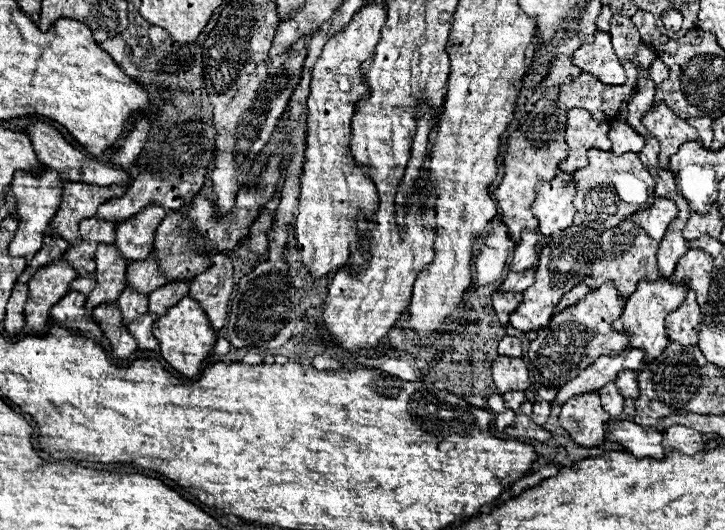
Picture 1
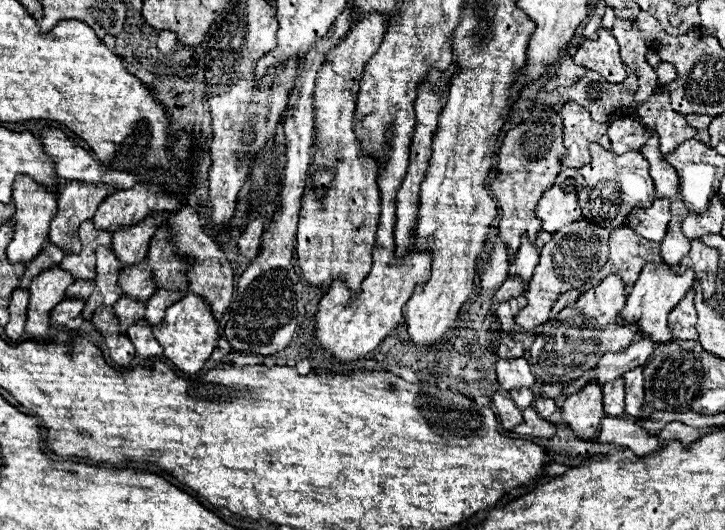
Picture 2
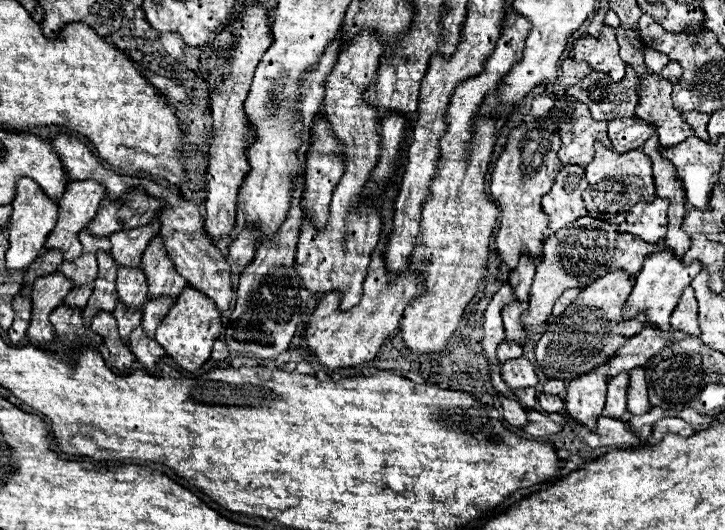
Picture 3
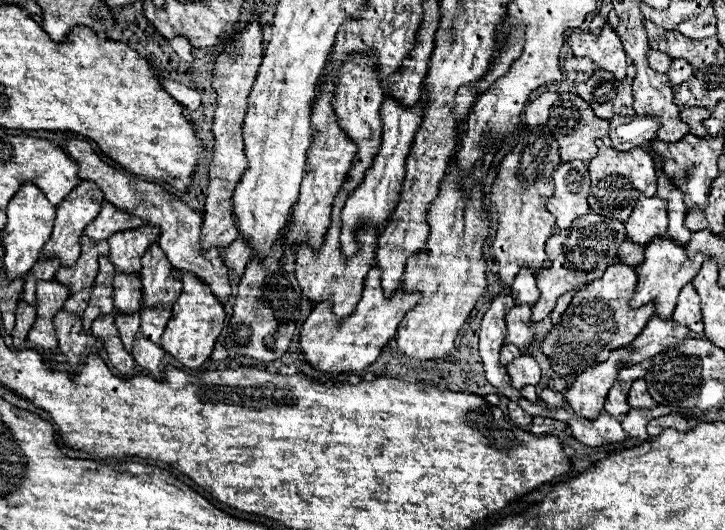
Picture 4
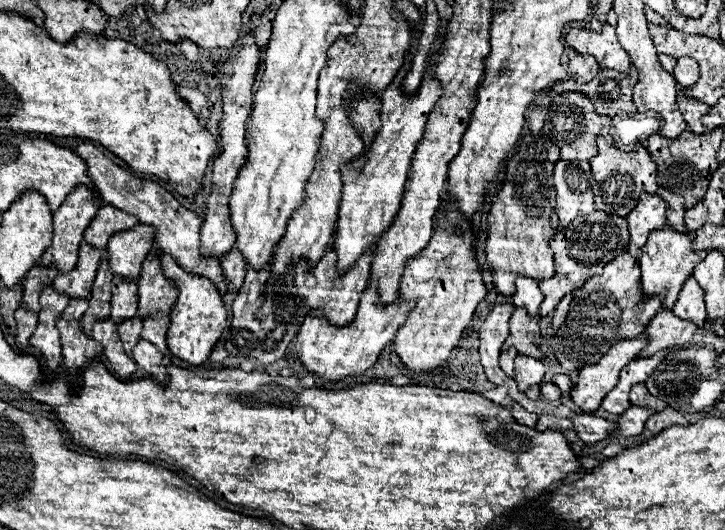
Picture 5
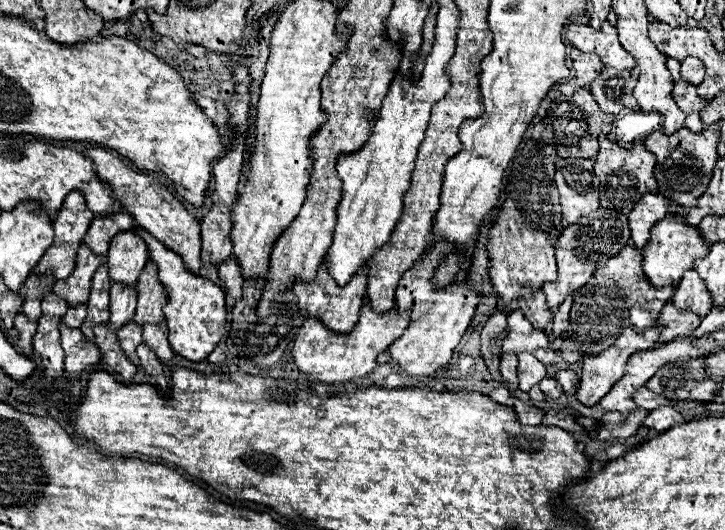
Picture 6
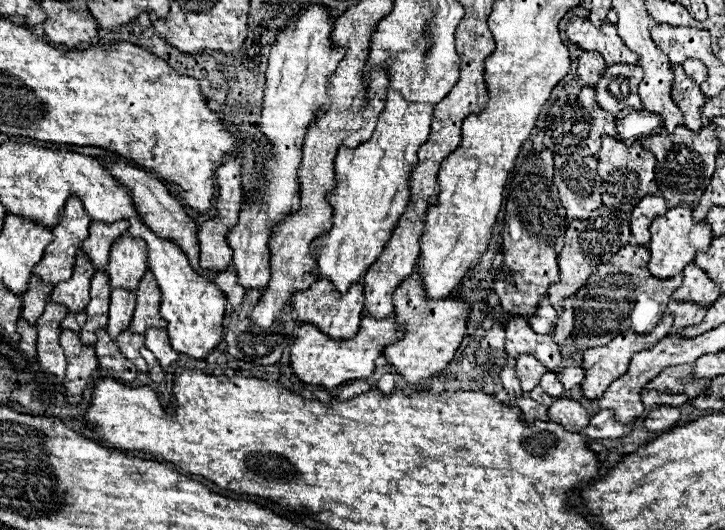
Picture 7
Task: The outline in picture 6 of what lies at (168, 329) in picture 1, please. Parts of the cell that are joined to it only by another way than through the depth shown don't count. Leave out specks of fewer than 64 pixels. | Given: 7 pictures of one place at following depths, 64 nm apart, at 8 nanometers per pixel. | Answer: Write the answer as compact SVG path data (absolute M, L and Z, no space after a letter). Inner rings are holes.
M138 226L134 230L146 240L148 250L150 250L150 260L156 264L158 278L168 294L168 302L162 310L164 310L164 316L166 316L166 322L170 328L168 342L170 342L172 350L192 362L206 360L208 354L218 346L218 342L224 336L224 324L226 324L224 290L206 278L194 276L184 266L184 260L174 250L170 250L162 242L158 242L150 232L146 232L144 228L138 228Z

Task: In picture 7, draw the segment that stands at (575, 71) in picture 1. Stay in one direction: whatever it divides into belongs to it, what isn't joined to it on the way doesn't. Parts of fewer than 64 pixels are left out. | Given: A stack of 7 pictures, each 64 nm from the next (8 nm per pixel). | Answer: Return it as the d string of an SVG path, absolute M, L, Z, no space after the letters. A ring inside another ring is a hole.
M584 52L578 58L576 74L582 78L582 84L598 84L598 80L604 76L606 62L598 52Z

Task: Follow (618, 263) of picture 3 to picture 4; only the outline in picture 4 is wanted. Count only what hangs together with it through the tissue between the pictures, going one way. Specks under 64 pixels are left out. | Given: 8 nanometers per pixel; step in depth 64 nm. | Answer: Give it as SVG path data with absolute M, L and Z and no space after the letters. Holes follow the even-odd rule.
M626 238L626 242L620 246L620 260L624 260L626 264L632 264L632 266L638 266L640 256L642 256L642 246L632 244L632 240Z

